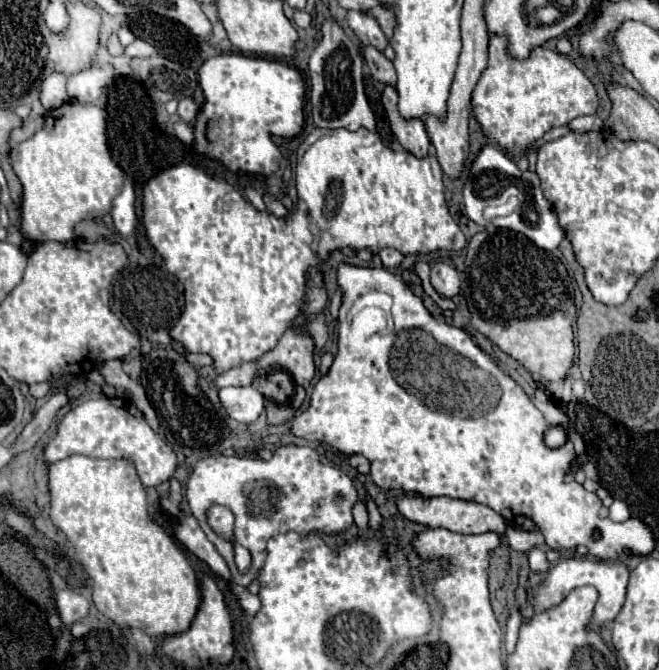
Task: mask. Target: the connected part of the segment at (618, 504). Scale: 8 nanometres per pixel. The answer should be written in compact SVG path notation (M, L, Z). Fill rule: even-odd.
M614 501L614 503L610 505L610 515L608 515L608 519L622 523L622 521L626 521L628 517L630 517L630 511L628 511L628 507L626 507L624 501Z

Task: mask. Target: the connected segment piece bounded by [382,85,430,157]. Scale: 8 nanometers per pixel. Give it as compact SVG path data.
M388 85L382 93L382 105L386 109L386 117L390 121L392 133L408 153L414 153L414 157L426 157L430 151L430 139L424 123L420 119L410 119L410 121L402 119L396 101L398 101L398 93L394 87Z

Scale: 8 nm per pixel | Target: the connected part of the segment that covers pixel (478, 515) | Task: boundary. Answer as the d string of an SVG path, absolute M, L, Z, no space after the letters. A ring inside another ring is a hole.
M398 495L396 497L396 507L398 511L416 523L428 525L428 527L444 527L448 531L456 531L456 533L504 533L506 531L506 521L500 513L496 513L494 509L486 507L486 505L478 505L478 503L468 503L468 501L458 501L458 499L450 499L450 497L432 497L432 499L424 499L424 497L408 497L408 495Z

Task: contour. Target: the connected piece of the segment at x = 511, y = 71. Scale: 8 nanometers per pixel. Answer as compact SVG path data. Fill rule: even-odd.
M504 33L488 35L488 65L472 91L472 115L482 133L508 155L524 155L546 131L568 125L580 115L592 115L596 107L594 85L562 53L534 47L526 59L516 59L508 51Z

